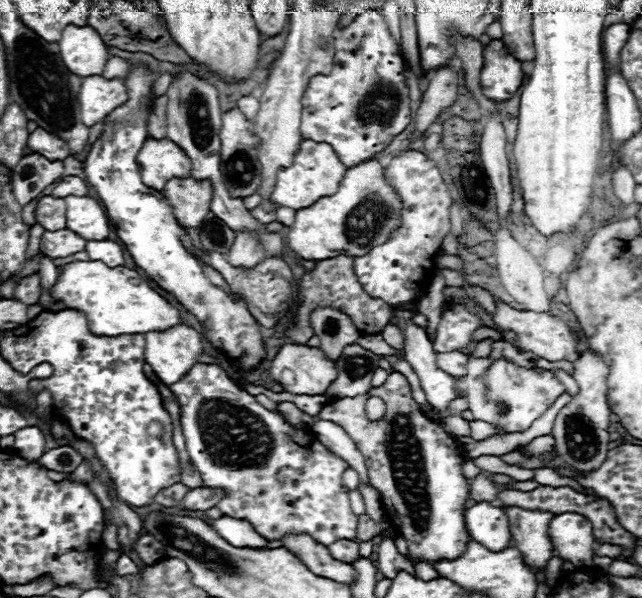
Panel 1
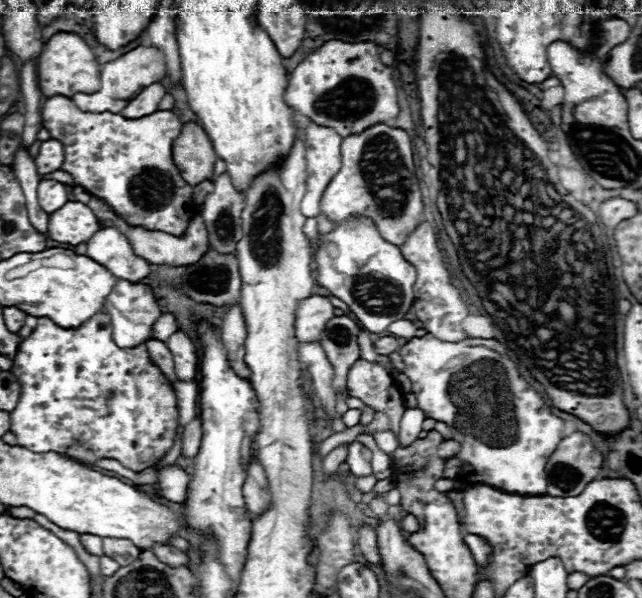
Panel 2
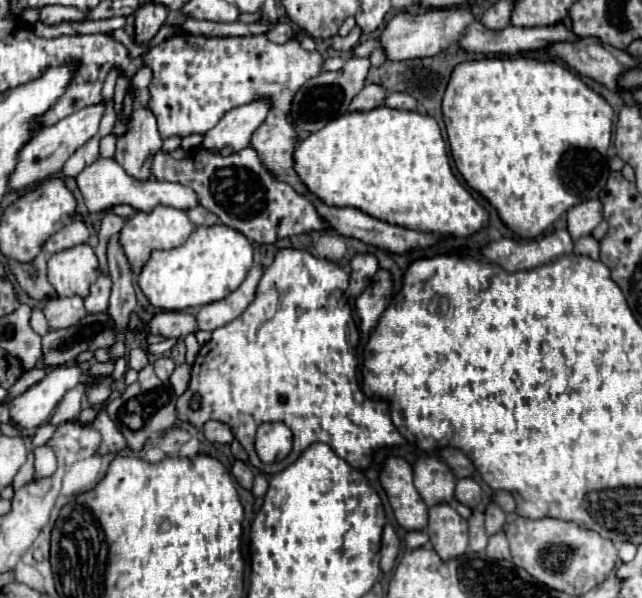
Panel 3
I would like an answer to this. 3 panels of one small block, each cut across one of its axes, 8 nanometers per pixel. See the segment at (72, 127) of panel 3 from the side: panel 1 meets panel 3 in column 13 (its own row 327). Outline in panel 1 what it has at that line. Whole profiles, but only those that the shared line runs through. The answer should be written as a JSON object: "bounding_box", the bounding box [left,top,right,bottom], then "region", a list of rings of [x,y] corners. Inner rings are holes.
{"bounding_box":[146,324,204,386],"region":[[[178,324],[178,328],[168,328],[166,332],[146,334],[146,362],[166,386],[186,376],[200,362],[200,354],[204,354],[202,338],[186,324]]]}

